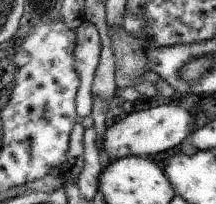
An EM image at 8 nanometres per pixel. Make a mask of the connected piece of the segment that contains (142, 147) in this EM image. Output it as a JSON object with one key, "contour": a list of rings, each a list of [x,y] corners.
{"contour":[[[167,104],[147,108],[145,111],[128,114],[123,120],[112,123],[107,127],[103,140],[103,146],[111,161],[121,159],[128,155],[141,157],[159,156],[159,154],[171,153],[185,140],[189,140],[193,134],[193,114],[177,106]]]}

